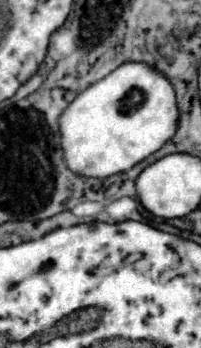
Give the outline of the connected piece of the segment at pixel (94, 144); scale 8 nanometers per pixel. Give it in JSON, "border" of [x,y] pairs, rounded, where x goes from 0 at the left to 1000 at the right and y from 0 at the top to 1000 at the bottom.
{"border":[[[617,181],[418,256],[299,330],[318,463],[358,497],[547,509],[657,486],[786,434],[886,365],[876,273],[846,233],[726,181]]]}

